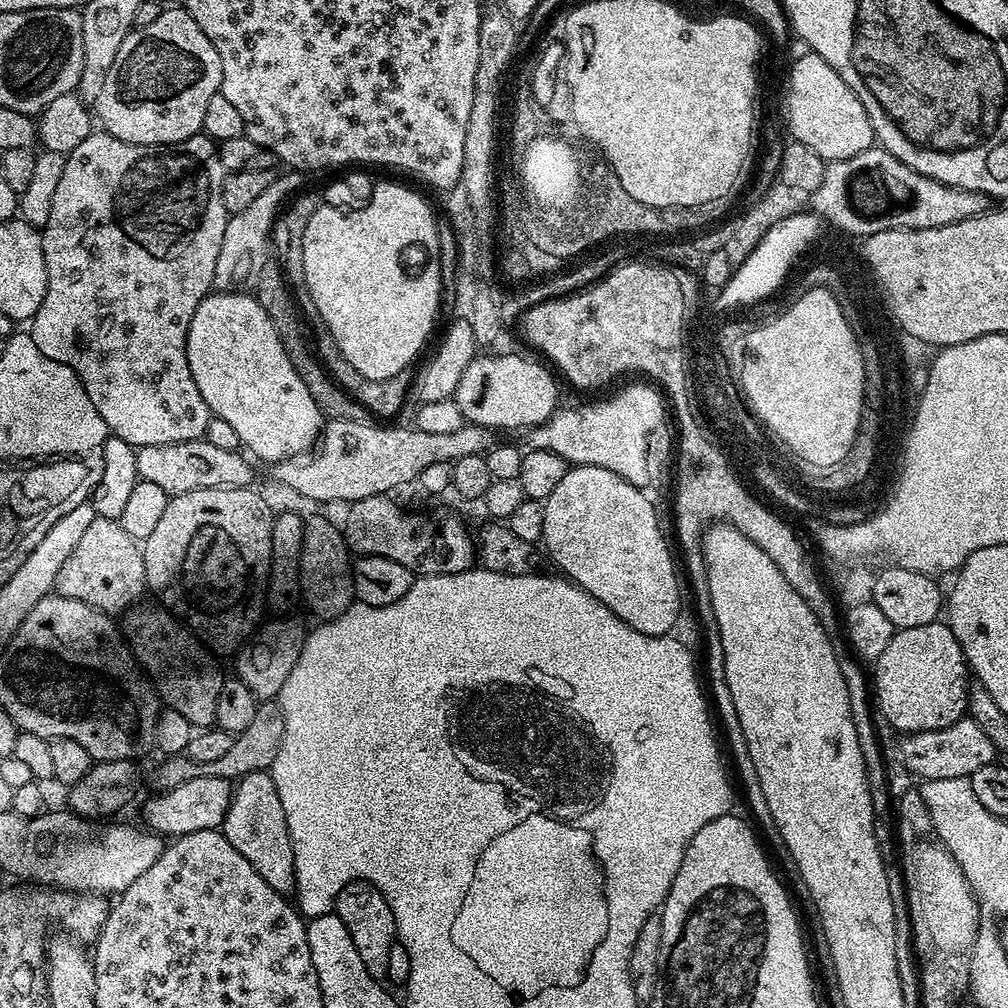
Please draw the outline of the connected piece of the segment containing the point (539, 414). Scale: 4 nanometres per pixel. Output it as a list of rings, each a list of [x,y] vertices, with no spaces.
[[[480,354],[470,362],[454,397],[454,405],[467,423],[481,424],[489,430],[505,428],[508,432],[516,432],[519,428],[537,428],[551,418],[558,407],[557,377],[553,369],[543,368],[539,359],[516,355]]]

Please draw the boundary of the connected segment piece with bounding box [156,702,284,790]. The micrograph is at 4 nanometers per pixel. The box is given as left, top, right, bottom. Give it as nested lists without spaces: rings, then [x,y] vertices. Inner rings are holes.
[[[261,703],[256,709],[254,722],[250,722],[246,730],[235,733],[230,750],[223,758],[205,764],[196,764],[187,754],[161,759],[160,769],[156,772],[157,789],[167,790],[174,786],[182,786],[182,782],[190,782],[190,778],[195,776],[221,776],[235,782],[251,772],[267,772],[271,769],[274,758],[278,758],[278,746],[282,746],[283,733],[284,715],[279,703]]]

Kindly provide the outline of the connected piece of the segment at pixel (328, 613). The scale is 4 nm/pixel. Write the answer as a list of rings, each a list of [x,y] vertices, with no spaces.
[[[316,516],[304,525],[304,549],[298,558],[298,588],[304,591],[304,600],[321,621],[341,616],[354,603],[352,590],[352,566],[350,549],[344,543],[344,534],[328,520]]]

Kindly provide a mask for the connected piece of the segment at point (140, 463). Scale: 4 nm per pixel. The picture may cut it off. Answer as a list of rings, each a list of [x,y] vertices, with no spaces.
[[[203,438],[190,442],[170,442],[136,449],[136,474],[146,482],[155,482],[161,490],[166,490],[170,498],[190,494],[190,490],[246,488],[253,483],[252,468],[247,459],[249,457],[240,452],[210,446],[210,442]]]

